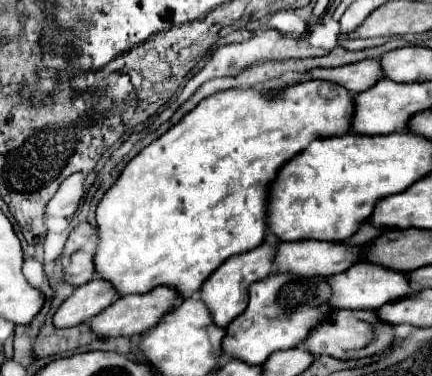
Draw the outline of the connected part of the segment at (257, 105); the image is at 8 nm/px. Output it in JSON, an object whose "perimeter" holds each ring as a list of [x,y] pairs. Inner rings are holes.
{"perimeter":[[[308,80],[302,84],[294,84],[284,88],[284,92],[276,92],[274,96],[264,96],[262,92],[248,88],[248,90],[224,90],[224,92],[216,92],[210,98],[202,100],[194,110],[190,110],[176,126],[172,126],[166,134],[162,134],[158,140],[154,140],[150,146],[146,146],[138,156],[134,156],[126,168],[122,170],[122,174],[118,176],[118,180],[112,184],[112,188],[104,194],[104,198],[98,204],[96,210],[96,222],[98,222],[98,236],[100,236],[100,244],[94,256],[94,266],[96,272],[104,278],[108,278],[108,282],[116,282],[116,290],[120,290],[120,294],[144,294],[150,288],[158,286],[158,284],[166,284],[166,286],[176,286],[176,290],[180,290],[180,294],[184,294],[184,298],[192,296],[196,290],[200,290],[202,282],[208,280],[208,276],[230,256],[234,254],[242,254],[248,252],[256,246],[260,246],[264,242],[266,230],[268,230],[268,190],[272,186],[272,180],[276,178],[276,174],[280,172],[280,168],[290,162],[296,154],[300,154],[312,138],[328,138],[328,136],[344,136],[352,130],[352,116],[354,116],[354,96],[348,94],[348,90],[344,90],[344,86],[340,84],[332,84],[328,80]]]}

